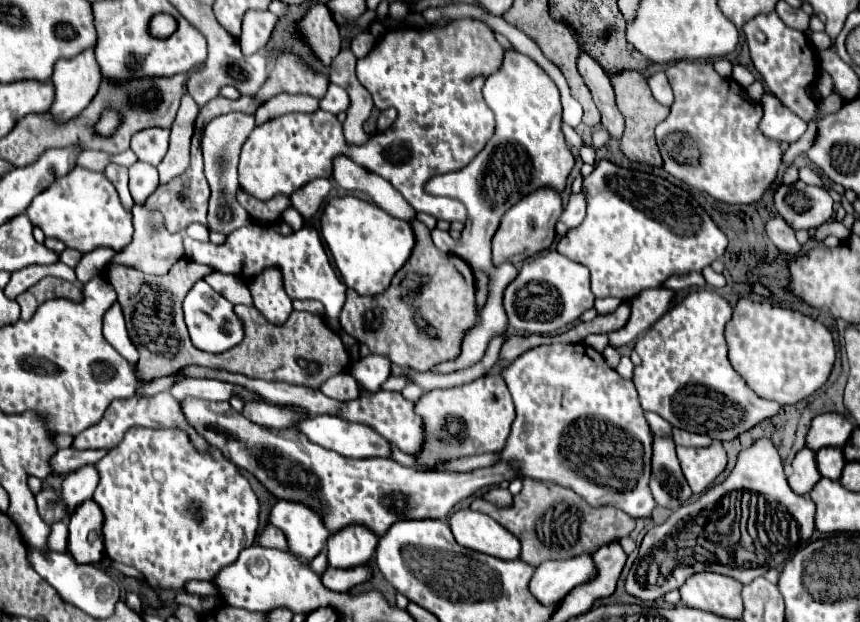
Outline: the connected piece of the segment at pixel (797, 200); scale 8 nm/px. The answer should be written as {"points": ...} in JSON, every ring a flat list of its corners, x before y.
{"points":[[797,181,777,189,775,209,793,229,813,229,833,217,833,199,825,187]]}

